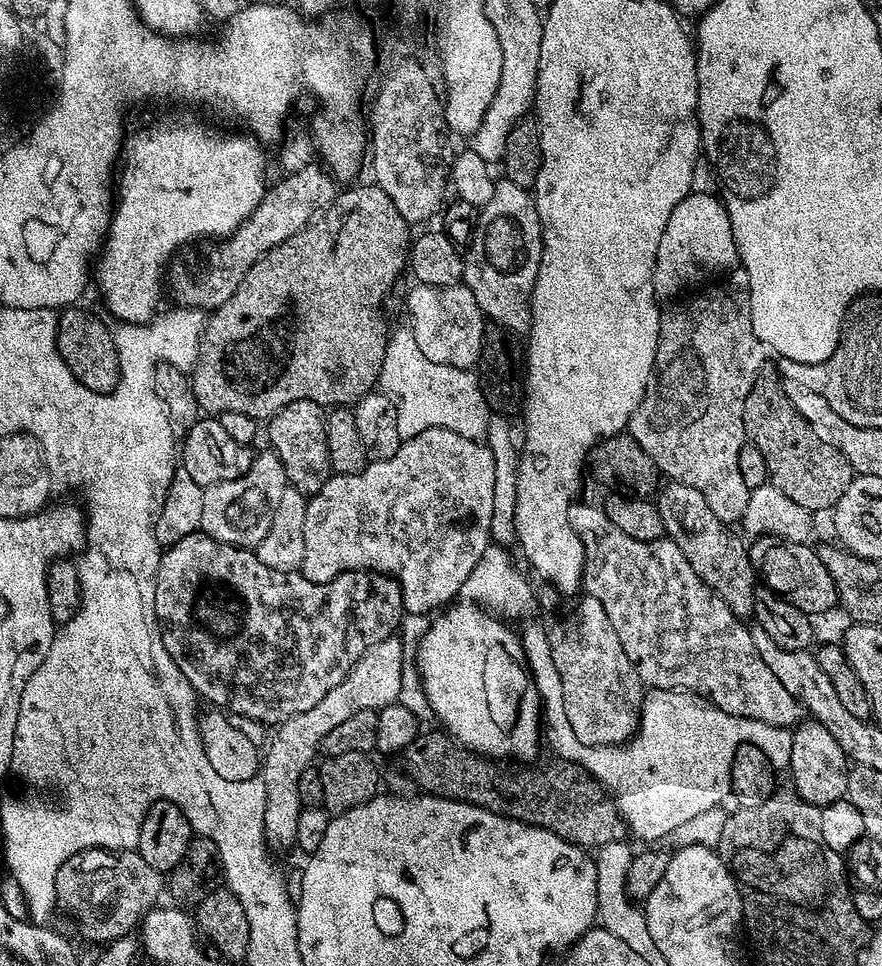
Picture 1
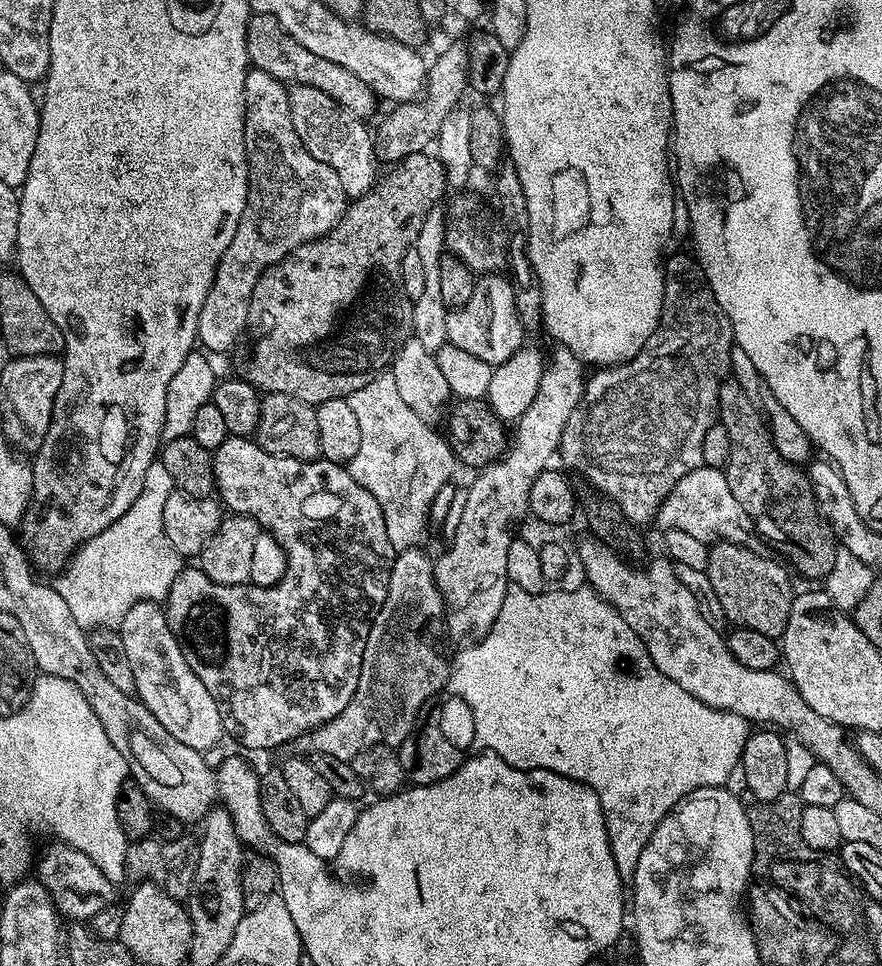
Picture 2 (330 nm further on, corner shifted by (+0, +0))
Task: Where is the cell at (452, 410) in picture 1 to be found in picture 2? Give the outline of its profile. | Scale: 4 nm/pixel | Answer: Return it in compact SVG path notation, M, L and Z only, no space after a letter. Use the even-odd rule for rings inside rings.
M390 374L374 377L362 390L354 390L347 398L350 410L354 410L358 418L358 427L362 433L362 446L358 446L358 454L347 464L347 470L358 482L358 486L365 487L377 499L385 516L386 533L396 550L414 548L423 545L424 531L429 531L429 512L435 495L442 486L446 486L453 479L452 471L458 468L458 461L452 455L452 448L447 439L432 429L433 425L423 420L398 394L398 386L394 386L394 378Z

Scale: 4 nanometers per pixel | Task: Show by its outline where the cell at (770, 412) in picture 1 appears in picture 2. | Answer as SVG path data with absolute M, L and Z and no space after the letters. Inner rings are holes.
M729 378L720 384L716 415L718 423L726 428L726 437L729 439L729 460L722 471L726 482L730 482L730 491L734 498L738 498L738 506L742 506L742 510L746 510L746 514L752 517L755 531L759 535L761 532L770 543L776 544L777 550L781 552L779 555L786 556L789 560L787 563L794 570L796 568L806 578L824 580L832 571L836 560L838 541L827 520L821 516L820 509L816 506L816 498L801 469L799 472L796 469L799 467L784 458L772 443L772 433L757 401L748 397L747 390L735 378Z

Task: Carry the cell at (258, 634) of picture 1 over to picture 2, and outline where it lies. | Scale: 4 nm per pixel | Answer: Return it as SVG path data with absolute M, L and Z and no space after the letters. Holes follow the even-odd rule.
M229 434L226 442L212 452L212 473L216 479L215 495L221 505L229 513L237 516L250 516L260 523L263 531L271 534L282 546L288 559L288 569L284 571L277 584L263 588L254 583L247 584L219 584L214 582L200 569L199 566L181 567L178 578L174 578L174 586L170 586L166 601L166 612L170 617L170 630L180 641L180 649L194 674L206 690L210 690L210 698L218 702L218 714L222 714L222 726L229 737L233 736L244 748L280 748L283 744L295 742L300 736L305 736L313 728L330 722L354 698L354 690L358 690L358 678L362 670L362 658L366 650L366 638L370 634L370 626L382 606L386 602L386 594L390 586L390 570L396 549L386 533L385 516L377 499L365 487L358 486L349 474L347 467L332 464L326 459L295 460L285 456L275 456L273 452L262 450L255 439L246 436Z

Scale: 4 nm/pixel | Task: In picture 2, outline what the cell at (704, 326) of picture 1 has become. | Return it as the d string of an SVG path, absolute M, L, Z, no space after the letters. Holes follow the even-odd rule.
M677 251L677 256L669 255L663 261L664 266L664 297L662 298L662 310L660 311L660 324L656 327L655 334L648 339L646 346L640 349L638 355L634 359L629 360L626 364L618 364L615 366L604 366L587 377L584 393L578 402L576 411L570 414L570 418L566 422L566 430L560 439L558 456L564 459L563 467L565 469L573 468L578 475L588 475L588 480L597 488L597 493L603 494L607 499L616 503L625 516L632 521L633 525L641 526L653 519L656 509L660 507L668 491L675 486L679 480L686 474L690 474L690 470L701 467L703 465L702 444L705 441L706 430L709 430L712 424L717 423L718 417L718 390L720 384L724 380L729 379L730 372L728 367L732 364L732 352L734 353L734 341L732 338L732 327L730 322L725 318L722 306L718 306L718 302L714 298L714 290L710 290L710 282L706 282L706 274L702 270L702 266L696 261L695 255L686 251Z

